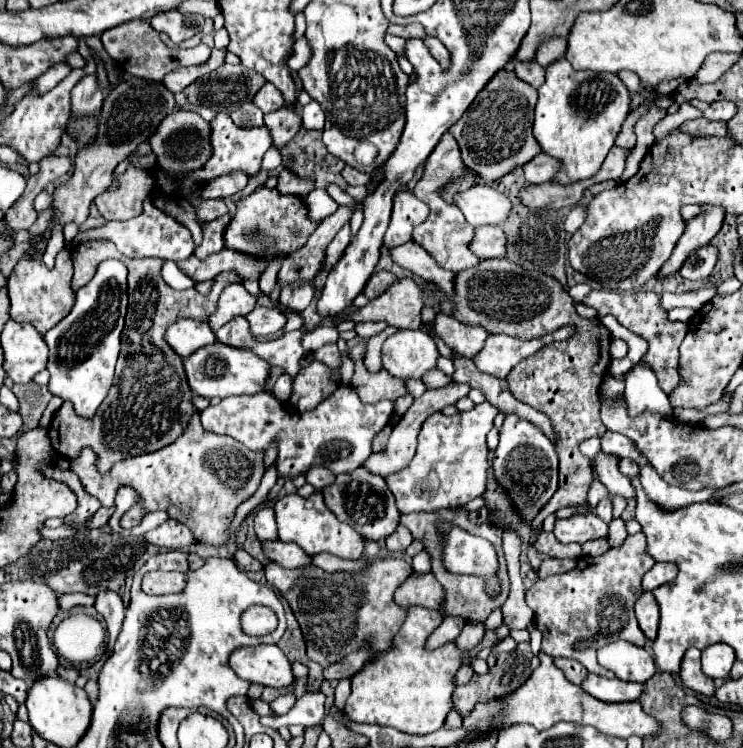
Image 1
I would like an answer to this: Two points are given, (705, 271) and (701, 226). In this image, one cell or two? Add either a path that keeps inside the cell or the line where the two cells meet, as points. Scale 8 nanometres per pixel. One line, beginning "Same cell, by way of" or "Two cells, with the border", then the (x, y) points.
Two cells, with the border (680, 272), (680, 269), (693, 252), (696, 252), (703, 246), (710, 245)

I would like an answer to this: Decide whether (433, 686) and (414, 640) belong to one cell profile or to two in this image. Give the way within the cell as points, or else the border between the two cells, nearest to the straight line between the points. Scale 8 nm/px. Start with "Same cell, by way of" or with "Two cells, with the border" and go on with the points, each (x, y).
Same cell, by way of (428, 673)

